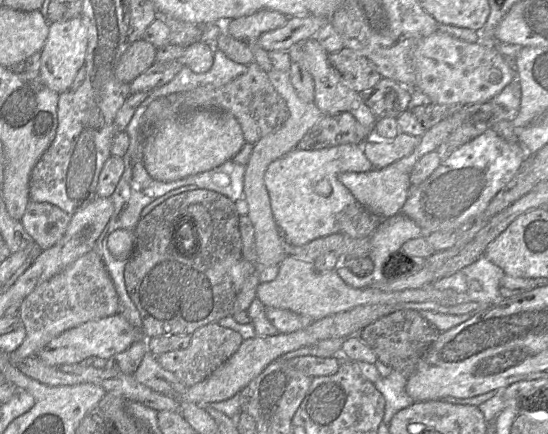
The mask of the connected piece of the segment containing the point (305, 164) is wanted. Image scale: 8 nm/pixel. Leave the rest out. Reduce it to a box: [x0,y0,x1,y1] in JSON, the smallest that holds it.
[264,144,372,246]

